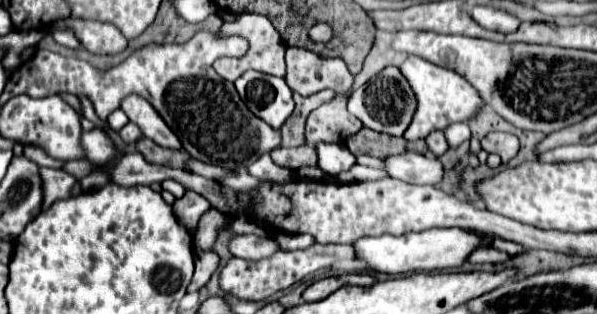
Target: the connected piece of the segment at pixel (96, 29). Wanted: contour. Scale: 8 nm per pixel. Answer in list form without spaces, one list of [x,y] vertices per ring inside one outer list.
[[[65,19],[57,27],[69,27],[79,37],[81,45],[95,55],[117,55],[125,51],[127,39],[113,27],[95,21],[73,21]]]

